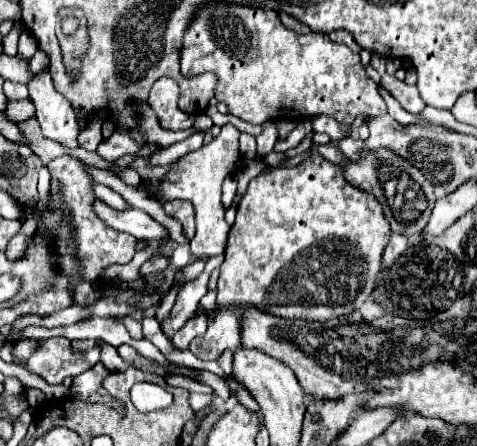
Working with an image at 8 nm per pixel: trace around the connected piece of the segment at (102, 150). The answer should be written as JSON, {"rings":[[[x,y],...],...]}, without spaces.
{"rings":[[[115,130],[115,132],[111,134],[111,138],[99,146],[97,154],[99,154],[103,160],[115,162],[117,158],[121,158],[121,156],[125,156],[125,154],[137,154],[137,152],[141,152],[145,146],[149,146],[149,144],[137,144],[137,142],[133,142],[125,132],[121,134],[119,130]]]}

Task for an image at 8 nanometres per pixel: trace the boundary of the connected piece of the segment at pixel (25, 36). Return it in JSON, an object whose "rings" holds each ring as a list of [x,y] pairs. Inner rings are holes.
{"rings":[[[23,30],[21,36],[19,36],[19,56],[21,58],[31,58],[37,50],[39,50],[37,38],[29,30]]]}

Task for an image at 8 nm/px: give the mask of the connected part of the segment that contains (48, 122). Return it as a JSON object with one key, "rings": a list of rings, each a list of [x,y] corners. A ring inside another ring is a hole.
{"rings":[[[47,72],[35,76],[29,84],[29,98],[37,108],[37,120],[41,124],[43,136],[59,142],[67,148],[79,148],[79,124],[71,110],[71,104],[61,96]]]}

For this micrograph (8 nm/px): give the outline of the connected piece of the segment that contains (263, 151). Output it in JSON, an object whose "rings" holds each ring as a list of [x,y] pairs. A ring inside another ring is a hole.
{"rings":[[[271,122],[263,124],[263,132],[257,136],[257,154],[259,156],[267,156],[269,152],[273,152],[275,148],[275,138],[277,138],[277,130]]]}

